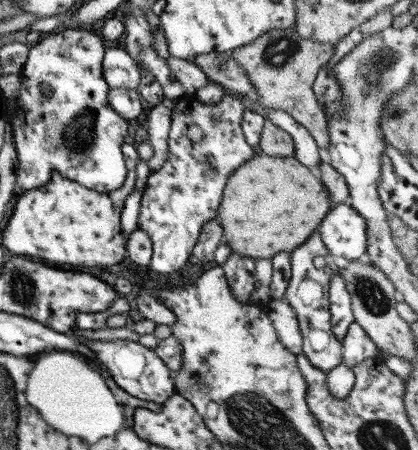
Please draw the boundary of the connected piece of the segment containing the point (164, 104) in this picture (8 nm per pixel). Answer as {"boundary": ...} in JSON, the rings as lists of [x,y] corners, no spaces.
{"boundary":[[[163,98],[158,104],[150,106],[145,111],[144,119],[147,123],[147,135],[149,145],[153,150],[153,156],[146,160],[149,171],[156,171],[161,167],[167,157],[167,136],[170,126],[171,110],[175,106],[174,99]]]}

